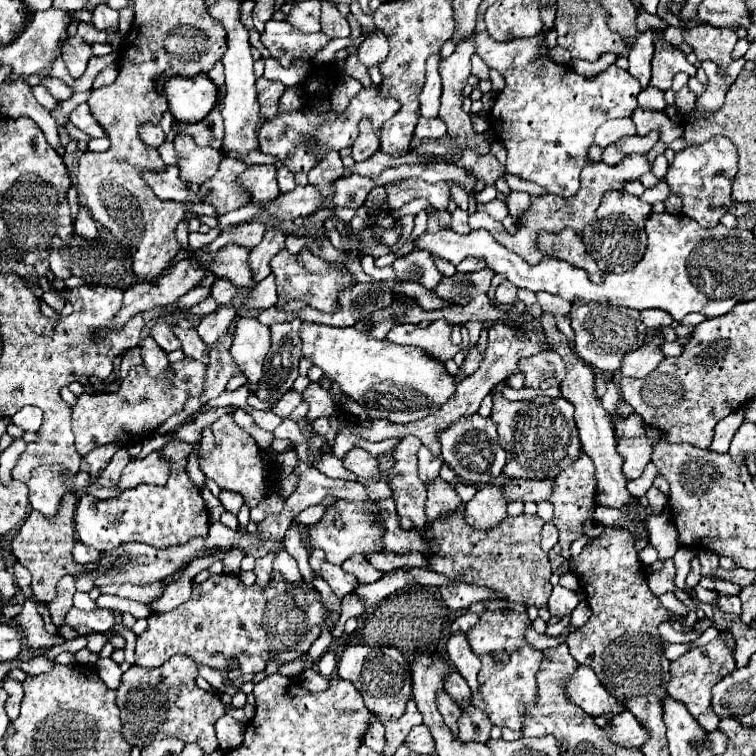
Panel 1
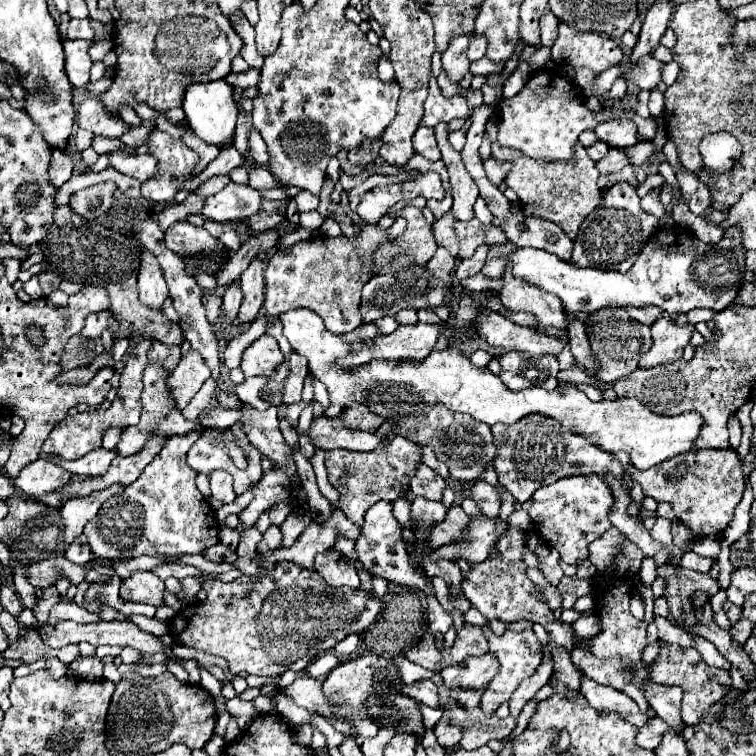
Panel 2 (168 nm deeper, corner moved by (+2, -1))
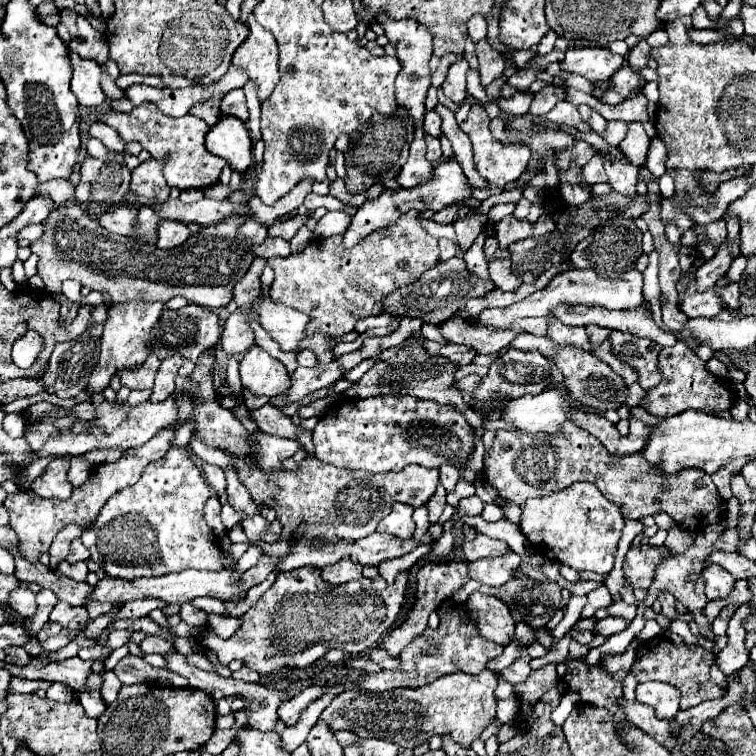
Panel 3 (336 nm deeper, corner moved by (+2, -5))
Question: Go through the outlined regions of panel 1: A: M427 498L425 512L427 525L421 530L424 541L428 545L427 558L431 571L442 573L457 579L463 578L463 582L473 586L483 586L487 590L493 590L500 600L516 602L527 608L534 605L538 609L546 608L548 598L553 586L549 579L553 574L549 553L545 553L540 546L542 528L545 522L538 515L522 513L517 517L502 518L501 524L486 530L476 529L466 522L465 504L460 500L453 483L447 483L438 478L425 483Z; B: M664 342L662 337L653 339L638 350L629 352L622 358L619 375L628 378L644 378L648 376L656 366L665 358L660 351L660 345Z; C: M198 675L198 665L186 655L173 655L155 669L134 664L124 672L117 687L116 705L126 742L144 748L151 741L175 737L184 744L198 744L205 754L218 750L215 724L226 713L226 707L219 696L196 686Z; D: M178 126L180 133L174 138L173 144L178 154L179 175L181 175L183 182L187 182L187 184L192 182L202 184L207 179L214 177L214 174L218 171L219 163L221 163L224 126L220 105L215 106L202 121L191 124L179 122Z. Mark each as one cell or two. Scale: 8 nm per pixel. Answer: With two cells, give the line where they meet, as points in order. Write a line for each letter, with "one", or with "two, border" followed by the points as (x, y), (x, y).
A: two, border (464, 508), (458, 507), (427, 524)
B: one
C: one
D: two, border (180, 132), (187, 132), (201, 145), (209, 145), (220, 150)

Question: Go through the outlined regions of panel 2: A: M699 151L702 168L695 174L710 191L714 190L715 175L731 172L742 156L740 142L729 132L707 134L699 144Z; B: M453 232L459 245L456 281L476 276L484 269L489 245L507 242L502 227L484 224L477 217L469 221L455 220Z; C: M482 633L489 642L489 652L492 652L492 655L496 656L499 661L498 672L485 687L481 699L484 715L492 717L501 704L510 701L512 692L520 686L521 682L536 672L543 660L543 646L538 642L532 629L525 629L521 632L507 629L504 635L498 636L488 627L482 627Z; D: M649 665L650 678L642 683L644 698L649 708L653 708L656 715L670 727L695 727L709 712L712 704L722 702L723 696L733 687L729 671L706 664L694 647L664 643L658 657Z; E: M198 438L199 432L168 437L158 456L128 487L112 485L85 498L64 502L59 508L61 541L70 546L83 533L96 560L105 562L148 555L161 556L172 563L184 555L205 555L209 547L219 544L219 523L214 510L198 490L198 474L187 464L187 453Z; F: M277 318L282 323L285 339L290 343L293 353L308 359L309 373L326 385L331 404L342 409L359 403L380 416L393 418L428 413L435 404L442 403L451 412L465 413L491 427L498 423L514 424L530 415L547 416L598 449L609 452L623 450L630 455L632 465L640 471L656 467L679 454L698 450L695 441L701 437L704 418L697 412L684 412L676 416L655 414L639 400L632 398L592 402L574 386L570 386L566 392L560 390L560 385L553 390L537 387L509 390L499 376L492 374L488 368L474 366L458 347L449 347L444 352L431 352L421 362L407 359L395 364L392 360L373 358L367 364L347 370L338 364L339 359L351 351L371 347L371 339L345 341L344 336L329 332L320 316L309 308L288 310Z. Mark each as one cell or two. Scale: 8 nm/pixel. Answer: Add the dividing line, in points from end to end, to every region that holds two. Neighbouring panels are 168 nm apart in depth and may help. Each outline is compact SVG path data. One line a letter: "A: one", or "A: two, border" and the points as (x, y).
A: one
B: two, border (488, 245), (482, 243), (469, 257), (458, 260)
C: one
D: two, border (649, 680), (651, 679), (665, 685), (676, 685), (682, 690), (680, 705), (682, 725)
E: two, border (124, 489), (112, 495), (101, 505), (95, 516), (82, 529), (83, 532)
F: one

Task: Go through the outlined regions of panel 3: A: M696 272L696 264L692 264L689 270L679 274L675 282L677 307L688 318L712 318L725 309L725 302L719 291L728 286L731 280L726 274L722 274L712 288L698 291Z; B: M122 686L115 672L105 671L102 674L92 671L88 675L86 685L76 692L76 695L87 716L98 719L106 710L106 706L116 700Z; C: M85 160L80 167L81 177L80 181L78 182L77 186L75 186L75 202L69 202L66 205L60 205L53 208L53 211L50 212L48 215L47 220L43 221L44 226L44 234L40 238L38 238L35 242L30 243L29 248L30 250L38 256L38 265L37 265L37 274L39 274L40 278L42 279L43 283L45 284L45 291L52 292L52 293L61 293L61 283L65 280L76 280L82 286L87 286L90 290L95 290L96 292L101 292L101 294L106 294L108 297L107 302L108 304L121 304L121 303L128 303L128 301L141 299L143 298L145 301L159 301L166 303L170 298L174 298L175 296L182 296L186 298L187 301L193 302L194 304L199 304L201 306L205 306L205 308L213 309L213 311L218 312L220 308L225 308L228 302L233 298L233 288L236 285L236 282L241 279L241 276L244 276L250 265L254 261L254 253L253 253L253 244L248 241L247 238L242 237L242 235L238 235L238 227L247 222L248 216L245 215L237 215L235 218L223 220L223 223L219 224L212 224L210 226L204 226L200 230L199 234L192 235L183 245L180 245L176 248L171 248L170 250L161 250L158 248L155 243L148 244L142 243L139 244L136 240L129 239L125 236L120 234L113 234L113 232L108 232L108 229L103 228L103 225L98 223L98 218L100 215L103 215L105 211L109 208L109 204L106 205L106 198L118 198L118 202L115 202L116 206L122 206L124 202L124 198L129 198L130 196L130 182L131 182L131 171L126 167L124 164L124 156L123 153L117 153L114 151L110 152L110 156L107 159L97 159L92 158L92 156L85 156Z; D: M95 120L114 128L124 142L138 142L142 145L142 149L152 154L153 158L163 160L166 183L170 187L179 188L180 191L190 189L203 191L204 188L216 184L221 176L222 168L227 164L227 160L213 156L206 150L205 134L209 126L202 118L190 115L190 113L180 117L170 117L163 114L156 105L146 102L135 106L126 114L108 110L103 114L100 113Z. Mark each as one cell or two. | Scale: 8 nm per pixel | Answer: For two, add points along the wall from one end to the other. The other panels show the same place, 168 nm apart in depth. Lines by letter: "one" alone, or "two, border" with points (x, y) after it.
A: one
B: two, border (103, 674), (101, 676), (100, 697), (106, 705)
C: two, border (74, 202), (86, 210), (97, 218)
D: one

